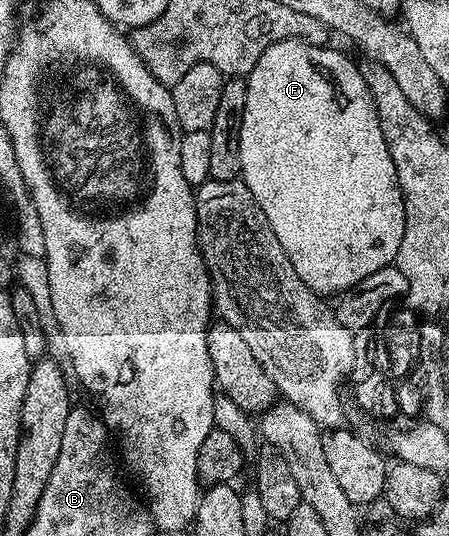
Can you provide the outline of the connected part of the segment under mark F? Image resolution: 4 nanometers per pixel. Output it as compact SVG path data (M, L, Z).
M300 38L269 44L269 48L261 52L261 60L257 60L251 73L246 75L247 99L241 120L241 180L249 192L253 192L253 200L257 200L261 212L265 212L269 228L273 228L277 240L281 240L281 248L285 248L285 256L289 256L297 276L301 276L308 288L320 296L342 295L343 291L351 290L361 280L365 280L365 276L373 276L373 272L392 265L399 257L401 236L405 236L403 193L397 180L397 168L393 168L393 156L389 156L389 148L381 132L381 120L377 116L373 96L365 84L362 69L358 65L355 67L341 51L331 49L330 45L314 46L302 42Z

